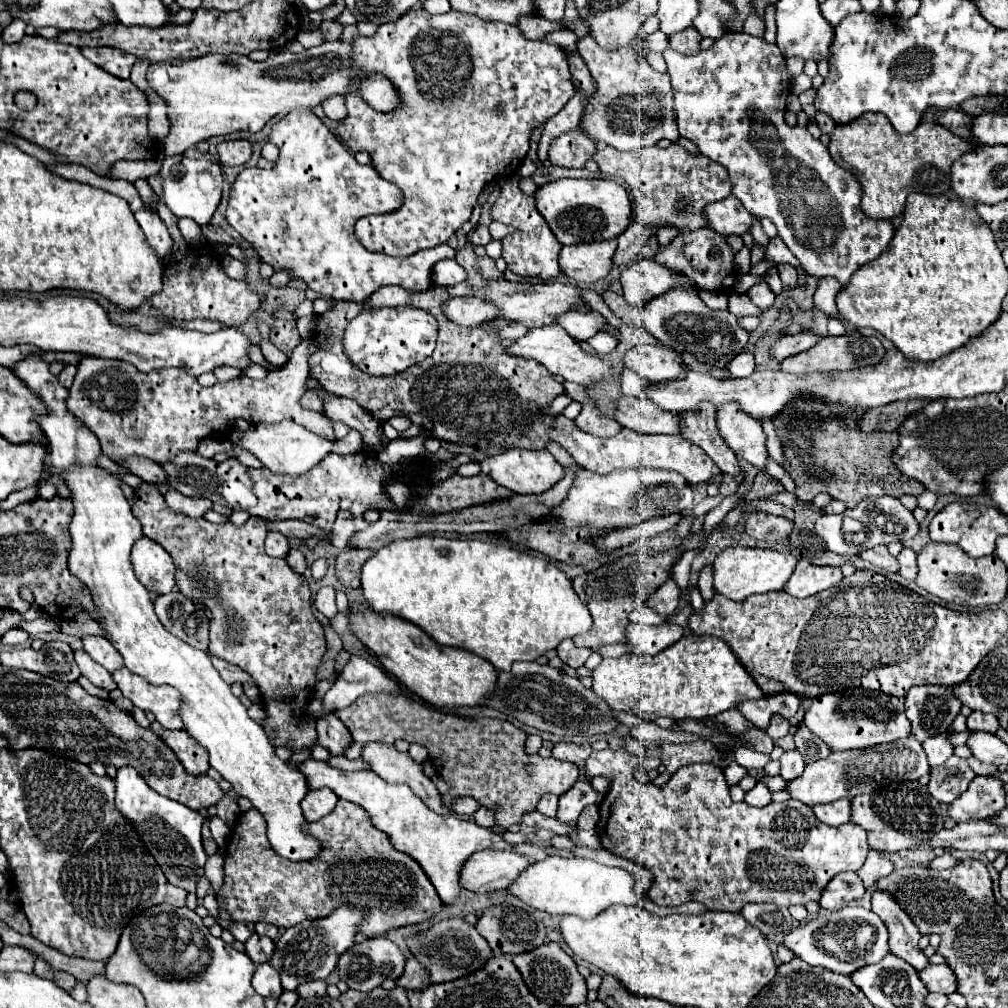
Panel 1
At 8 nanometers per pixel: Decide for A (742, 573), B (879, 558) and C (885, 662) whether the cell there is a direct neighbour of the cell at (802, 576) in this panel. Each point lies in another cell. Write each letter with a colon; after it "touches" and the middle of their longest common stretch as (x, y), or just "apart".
A: touches (790, 576)
B: apart
C: touches (811, 595)

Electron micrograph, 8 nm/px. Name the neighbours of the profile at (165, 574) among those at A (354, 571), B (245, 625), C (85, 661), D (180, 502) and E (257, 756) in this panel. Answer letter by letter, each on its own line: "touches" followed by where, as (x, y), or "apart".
A: apart
B: touches (168, 553)
C: apart
D: apart
E: touches (132, 566)

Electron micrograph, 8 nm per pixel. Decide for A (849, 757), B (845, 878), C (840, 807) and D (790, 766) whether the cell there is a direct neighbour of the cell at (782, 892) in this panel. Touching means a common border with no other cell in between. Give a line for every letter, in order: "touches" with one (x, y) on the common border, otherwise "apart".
A: touches (800, 801)
B: touches (832, 878)
C: touches (825, 823)
D: apart

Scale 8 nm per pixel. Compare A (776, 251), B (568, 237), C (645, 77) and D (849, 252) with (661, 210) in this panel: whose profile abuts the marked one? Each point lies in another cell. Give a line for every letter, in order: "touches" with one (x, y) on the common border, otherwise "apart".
A: apart
B: touches (614, 179)
C: touches (627, 150)
D: touches (720, 165)

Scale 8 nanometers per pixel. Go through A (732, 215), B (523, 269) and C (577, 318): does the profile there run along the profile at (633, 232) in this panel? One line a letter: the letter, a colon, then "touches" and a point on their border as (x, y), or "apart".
A: apart
B: apart
C: apart

